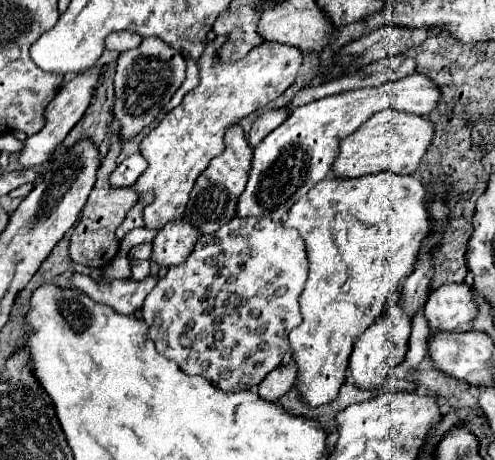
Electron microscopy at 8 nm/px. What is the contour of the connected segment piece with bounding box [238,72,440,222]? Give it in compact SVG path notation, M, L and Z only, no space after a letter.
M416 72L410 78L388 82L378 88L350 90L294 108L278 128L274 128L258 146L254 146L250 180L238 200L238 216L270 216L278 222L284 220L290 206L294 206L294 202L316 182L328 176L334 158L338 156L340 142L358 130L358 126L364 124L372 114L394 108L418 116L428 116L438 106L438 100L438 86L424 74Z

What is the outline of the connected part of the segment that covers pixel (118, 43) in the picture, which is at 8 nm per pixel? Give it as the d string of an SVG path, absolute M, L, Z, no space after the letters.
M122 30L122 32L112 32L112 34L106 38L106 48L108 48L108 50L126 52L126 50L136 48L140 42L142 42L142 36L140 36L140 34Z

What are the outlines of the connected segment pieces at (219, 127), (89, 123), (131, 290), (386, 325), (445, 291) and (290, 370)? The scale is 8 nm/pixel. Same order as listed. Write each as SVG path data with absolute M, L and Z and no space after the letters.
M218 36L206 44L198 58L200 84L188 92L180 106L176 106L164 120L142 140L140 152L148 160L148 168L134 184L134 190L142 196L148 190L154 192L154 202L144 208L146 228L162 228L166 222L184 216L188 194L196 184L196 178L206 170L210 160L218 156L224 146L224 132L238 124L244 116L260 110L270 100L276 100L288 86L294 84L302 66L302 52L294 46L262 42L246 58L236 62L222 62L220 48L226 36Z
M110 74L102 80L102 86L98 86L96 96L92 100L92 106L86 110L82 120L70 130L66 136L66 142L62 142L64 148L72 148L82 138L88 138L94 146L100 146L108 132L108 124L112 124L112 104L114 104L114 84Z
M74 273L73 285L80 288L80 292L88 294L92 300L112 306L118 314L132 316L140 310L146 294L156 286L158 276L148 276L140 282L136 280L112 280L108 284L96 282L88 276Z
M394 290L388 294L382 316L362 334L362 338L354 342L354 350L350 354L350 370L354 382L368 390L382 386L390 370L402 364L408 348L408 338L410 338L410 316L400 306L400 290Z
M446 284L434 290L426 302L430 330L456 330L468 326L478 314L472 288L468 284Z
M280 364L276 370L272 370L260 384L258 384L258 394L270 402L276 402L280 396L284 396L296 380L296 364Z

